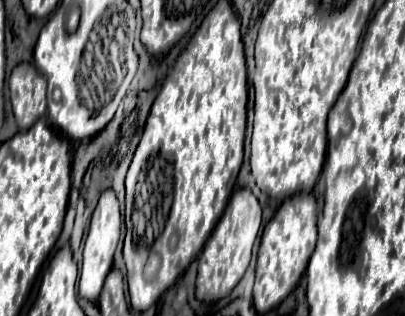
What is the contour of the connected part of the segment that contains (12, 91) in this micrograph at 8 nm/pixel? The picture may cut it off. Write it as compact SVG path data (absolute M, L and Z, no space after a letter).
M19 63L9 75L9 97L19 129L29 129L47 107L47 79L31 65Z

